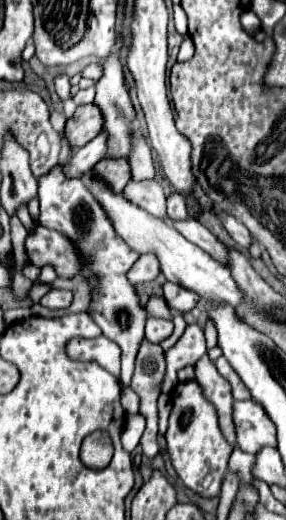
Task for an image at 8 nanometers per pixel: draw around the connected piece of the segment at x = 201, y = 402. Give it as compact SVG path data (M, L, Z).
M197 381L179 383L173 391L171 399L171 415L167 429L167 453L171 463L187 489L201 497L217 497L221 489L221 481L227 471L229 457L233 453L233 445L223 437L217 425L217 413L209 401L205 401Z

